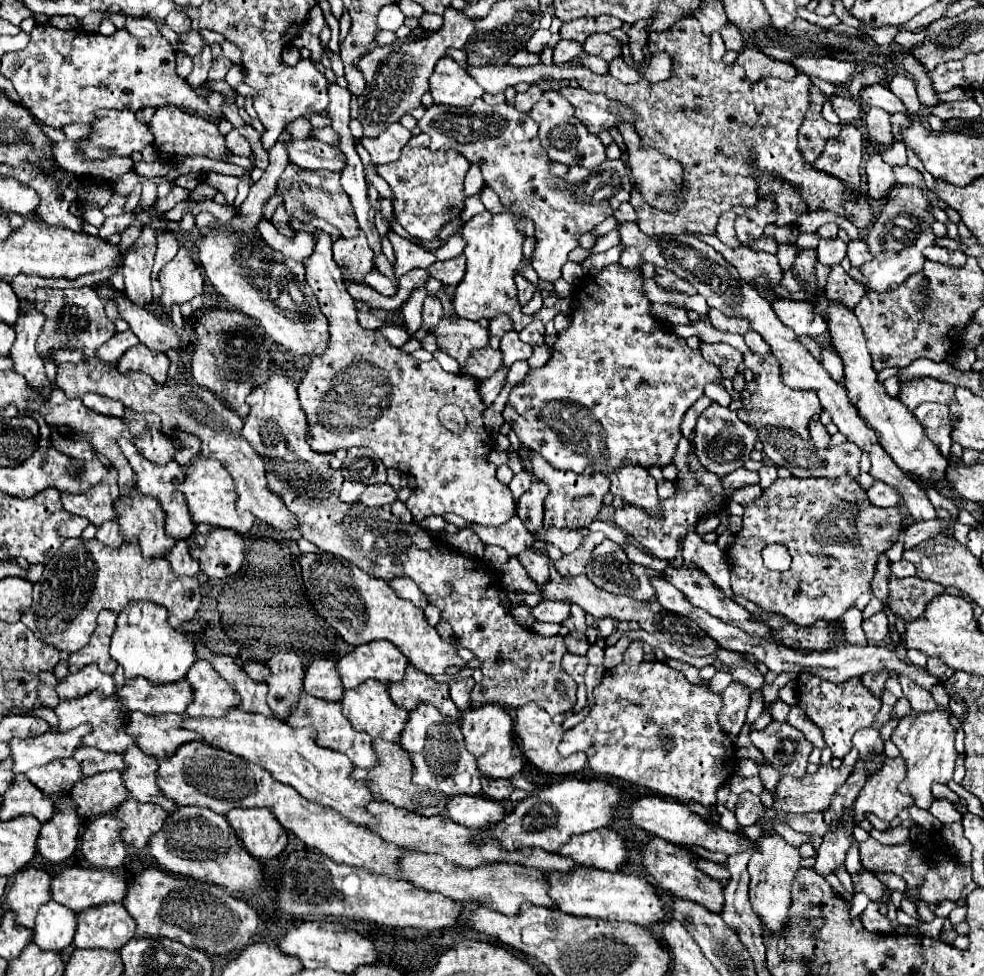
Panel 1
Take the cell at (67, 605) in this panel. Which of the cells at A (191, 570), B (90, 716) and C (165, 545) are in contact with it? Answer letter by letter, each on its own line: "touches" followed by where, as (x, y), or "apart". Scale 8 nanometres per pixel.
A: touches (174, 573)
B: apart
C: touches (140, 549)

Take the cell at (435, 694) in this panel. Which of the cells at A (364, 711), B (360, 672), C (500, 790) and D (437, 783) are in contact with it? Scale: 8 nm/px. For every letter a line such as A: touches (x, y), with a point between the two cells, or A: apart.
A: touches (394, 702)
B: touches (401, 678)
C: apart
D: touches (435, 707)

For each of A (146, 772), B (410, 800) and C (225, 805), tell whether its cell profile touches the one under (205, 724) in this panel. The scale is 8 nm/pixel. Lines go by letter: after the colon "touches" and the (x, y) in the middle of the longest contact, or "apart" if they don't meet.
A: apart
B: touches (367, 783)
C: touches (287, 785)

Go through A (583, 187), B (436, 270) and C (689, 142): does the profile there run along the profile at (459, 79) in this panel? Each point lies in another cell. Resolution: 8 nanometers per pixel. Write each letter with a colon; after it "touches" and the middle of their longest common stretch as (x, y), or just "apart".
A: touches (458, 106)
B: apart
C: touches (476, 80)

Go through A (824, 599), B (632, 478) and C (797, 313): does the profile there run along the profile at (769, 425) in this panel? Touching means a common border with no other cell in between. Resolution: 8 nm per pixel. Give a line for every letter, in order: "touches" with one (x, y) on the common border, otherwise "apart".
A: touches (823, 476)
B: apart
C: apart

